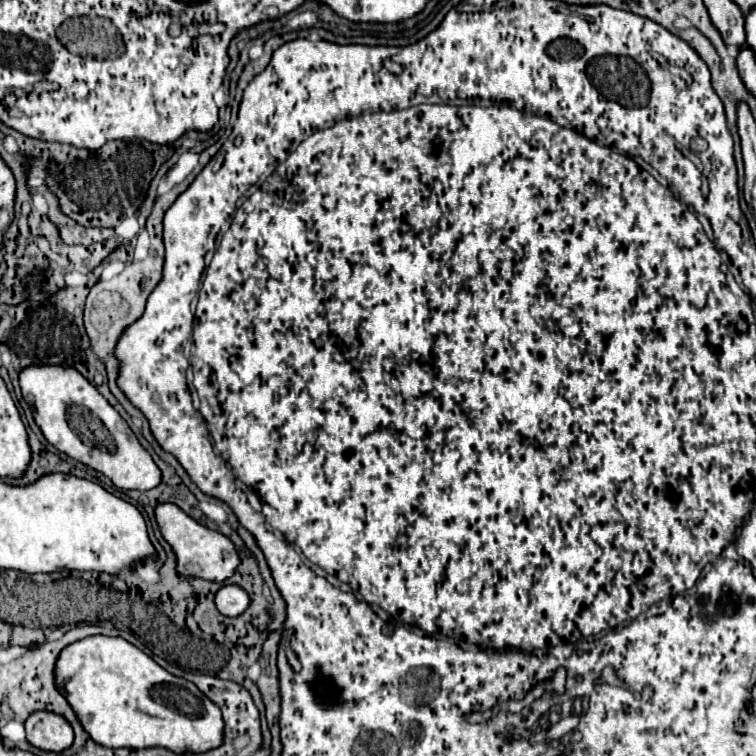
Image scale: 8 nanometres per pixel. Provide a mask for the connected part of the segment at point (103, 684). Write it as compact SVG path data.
M88 636L68 644L56 658L56 688L64 690L64 696L76 712L82 728L100 746L124 746L134 750L162 746L174 752L206 752L222 744L224 722L220 708L208 700L192 682L172 676L124 638Z

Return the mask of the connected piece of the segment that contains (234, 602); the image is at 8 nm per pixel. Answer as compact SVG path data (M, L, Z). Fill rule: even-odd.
M228 584L228 586L222 586L218 592L216 592L216 608L224 614L224 616L238 616L246 610L250 598L248 594L236 586L236 584Z

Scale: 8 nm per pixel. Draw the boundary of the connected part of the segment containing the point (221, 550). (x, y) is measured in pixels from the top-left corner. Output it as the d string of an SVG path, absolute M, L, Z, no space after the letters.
M170 502L158 504L154 508L154 514L156 514L156 522L158 522L158 528L160 528L164 540L174 550L176 570L180 576L192 576L192 578L222 582L234 574L240 560L238 560L234 544L226 536L198 524L194 518L190 518L186 512L182 512L176 504L170 504Z

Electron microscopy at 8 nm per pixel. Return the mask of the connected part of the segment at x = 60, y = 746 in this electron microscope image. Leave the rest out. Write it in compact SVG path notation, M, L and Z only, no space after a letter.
M34 712L26 720L26 740L40 750L62 752L72 744L74 732L62 716L54 712Z

